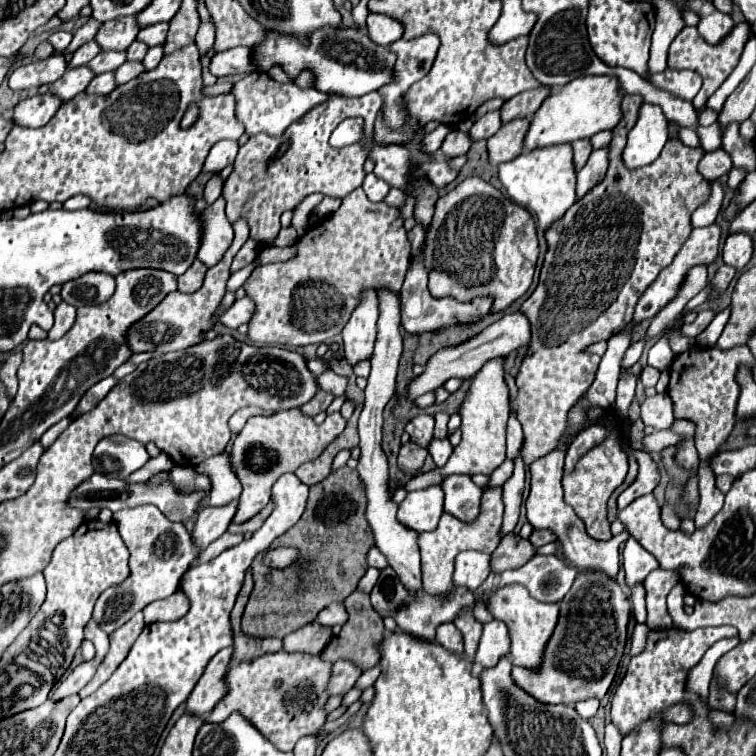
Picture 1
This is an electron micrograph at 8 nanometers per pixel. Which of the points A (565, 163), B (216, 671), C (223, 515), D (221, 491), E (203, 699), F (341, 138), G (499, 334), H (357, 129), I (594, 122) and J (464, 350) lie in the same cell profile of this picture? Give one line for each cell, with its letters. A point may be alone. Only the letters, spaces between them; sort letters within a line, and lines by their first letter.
A
B E
C
D
F H
G J
I

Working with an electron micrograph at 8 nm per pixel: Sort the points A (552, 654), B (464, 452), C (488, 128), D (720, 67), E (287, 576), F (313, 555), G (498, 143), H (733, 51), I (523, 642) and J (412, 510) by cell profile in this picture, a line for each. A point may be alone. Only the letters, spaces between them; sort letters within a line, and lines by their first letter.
A
B
C
D H
E F
G
I
J

